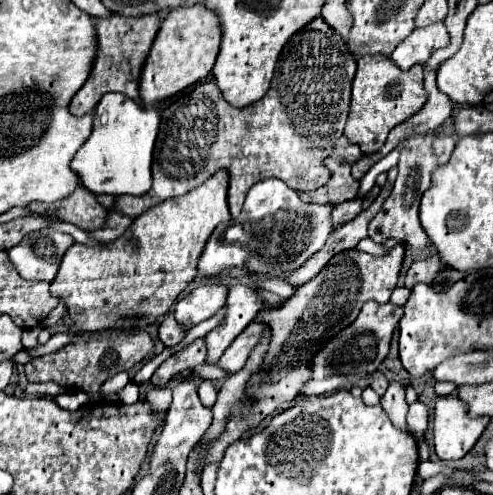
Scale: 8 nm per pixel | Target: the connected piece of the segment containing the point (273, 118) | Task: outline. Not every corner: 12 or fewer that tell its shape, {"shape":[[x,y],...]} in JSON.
{"shape":[[321,16],[285,44],[259,102],[215,82],[163,110],[135,218],[229,170],[229,210],[275,176],[329,178],[355,58]]}

